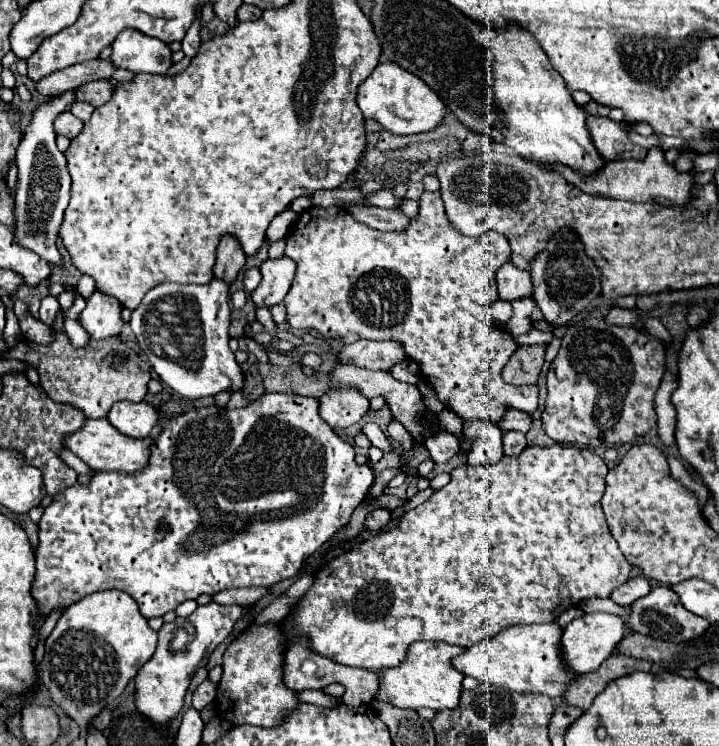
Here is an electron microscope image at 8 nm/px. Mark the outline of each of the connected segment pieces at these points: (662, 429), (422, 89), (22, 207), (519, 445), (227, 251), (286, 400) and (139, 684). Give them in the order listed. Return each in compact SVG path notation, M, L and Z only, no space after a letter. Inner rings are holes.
M664 374L662 384L654 398L654 406L656 406L656 414L658 414L658 440L664 446L674 444L676 412L674 412L674 406L670 404L670 394L674 388L676 388L676 378L672 374Z
M382 62L372 70L372 74L358 86L356 102L364 118L376 120L378 124L382 124L388 132L396 136L430 132L438 128L448 114L448 108L444 106L444 102L438 98L438 94L432 88L420 82L420 78L416 78L414 74L400 70L392 62Z
M74 90L54 98L50 104L40 104L34 112L32 124L26 128L22 142L16 150L18 166L18 186L16 186L16 220L14 220L14 240L18 246L36 252L48 264L62 268L62 256L56 248L58 230L64 218L64 210L70 202L72 178L66 166L64 154L56 148L56 132L52 128L54 118L74 102Z
M506 432L502 436L502 444L504 444L504 454L506 456L518 456L524 448L526 448L526 436L522 432Z
M224 234L220 238L220 246L218 246L218 260L214 266L214 276L224 278L226 282L234 282L238 270L244 264L246 264L246 254L244 254L240 242L234 236Z
M272 392L272 394L262 394L256 402L248 404L248 406L244 406L244 408L236 408L236 410L226 410L226 408L216 408L216 406L194 408L194 410L182 414L182 416L176 416L174 420L170 420L170 422L166 424L166 428L162 430L162 434L156 438L156 442L154 442L154 446L152 446L152 454L150 454L150 464L148 464L148 468L138 470L136 474L98 472L96 476L92 476L92 480L90 480L88 486L76 484L76 486L70 486L68 490L64 490L64 492L60 492L60 494L54 496L54 502L46 508L44 518L38 522L38 528L40 528L40 544L38 544L38 550L36 550L36 570L38 570L38 572L36 572L36 580L34 580L34 590L32 590L32 594L34 594L36 602L38 602L40 612L42 612L42 614L50 614L50 610L54 610L56 606L70 606L70 604L74 604L76 600L80 600L80 598L84 598L84 596L88 596L88 594L94 594L94 592L100 592L100 590L122 590L122 592L130 594L130 596L138 602L140 612L142 612L146 618L152 618L152 616L164 616L166 612L174 610L180 602L184 602L184 600L188 600L188 598L198 598L200 594L216 594L216 592L220 592L220 590L228 590L228 588L246 588L246 586L264 586L264 588L268 588L268 586L272 586L272 584L276 584L276 582L280 582L280 580L286 580L286 578L296 576L296 574L300 572L302 564L304 564L304 562L334 534L334 532L338 532L342 526L348 524L348 520L350 520L350 516L352 516L352 512L354 512L354 508L366 498L368 488L372 486L372 482L374 482L372 470L368 470L366 464L364 464L364 466L358 466L358 464L354 462L352 446L350 446L348 442L344 442L342 438L338 438L338 436L334 434L334 430L318 416L318 400L316 400L316 398L308 398L308 396L288 396L288 394Z
M216 602L198 606L194 614L186 618L176 618L172 624L164 624L158 630L158 648L150 662L140 668L136 676L136 708L148 716L152 722L166 724L170 722L184 704L184 694L194 672L206 666L208 656L214 648L228 638L234 628L234 622L242 616L242 606L218 606Z

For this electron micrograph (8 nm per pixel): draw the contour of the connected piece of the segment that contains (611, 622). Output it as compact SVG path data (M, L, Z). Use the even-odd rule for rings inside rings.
M584 614L582 618L572 620L562 634L562 652L566 658L566 664L576 672L576 674L588 674L596 670L606 658L612 656L612 652L618 648L620 640L624 638L624 624L620 618L614 614Z

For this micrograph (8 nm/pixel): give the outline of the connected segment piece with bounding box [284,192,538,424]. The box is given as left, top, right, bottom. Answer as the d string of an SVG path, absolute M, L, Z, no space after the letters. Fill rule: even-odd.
M424 192L418 200L418 216L410 218L410 224L400 230L400 232L380 232L374 228L368 228L362 222L356 222L344 208L338 206L330 206L330 208L308 208L306 212L300 214L294 230L288 234L286 238L286 256L290 256L296 262L296 276L294 282L290 286L288 296L284 298L284 306L288 312L288 324L294 330L316 330L320 332L324 338L334 338L340 340L342 344L352 344L360 338L368 338L368 340L396 340L404 346L406 356L416 360L420 364L420 372L426 378L426 382L434 388L438 400L454 410L460 418L464 420L490 420L492 424L498 424L506 410L516 408L522 412L532 414L538 408L538 386L528 384L528 386L514 386L504 382L502 378L502 368L506 366L506 362L510 360L510 356L516 352L516 342L512 338L512 334L508 330L496 330L494 322L492 322L492 304L498 300L498 290L496 290L496 270L510 260L510 246L506 236L496 234L496 232L484 232L478 238L468 238L458 234L452 224L448 222L446 214L444 214L444 204L440 198L440 192Z

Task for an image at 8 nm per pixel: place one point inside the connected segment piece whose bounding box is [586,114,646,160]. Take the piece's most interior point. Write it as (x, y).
(610, 142)

